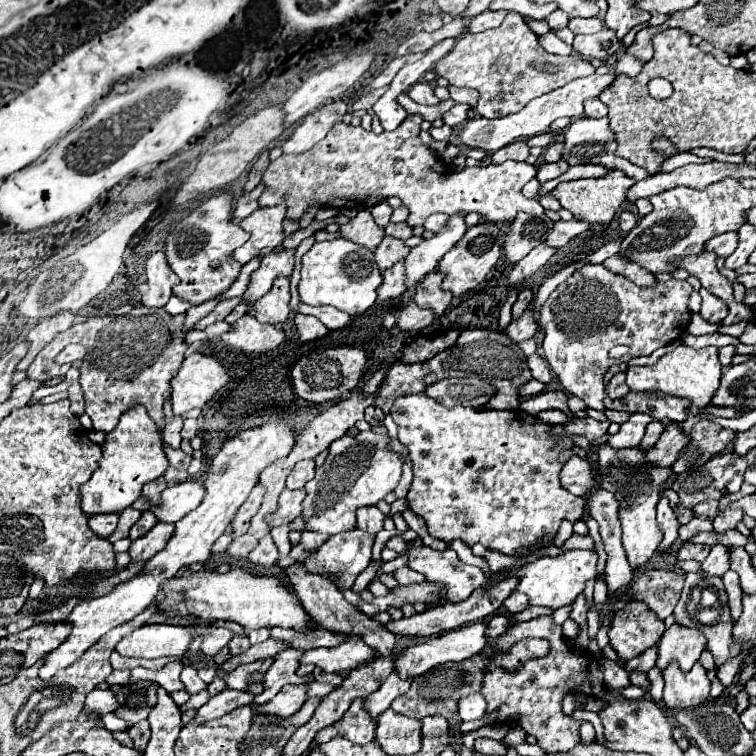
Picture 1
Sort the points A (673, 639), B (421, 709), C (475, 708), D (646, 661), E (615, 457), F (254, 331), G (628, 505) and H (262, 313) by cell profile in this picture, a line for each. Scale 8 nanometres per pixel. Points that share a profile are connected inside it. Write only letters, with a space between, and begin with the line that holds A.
A
B
C
D
E G
F
H

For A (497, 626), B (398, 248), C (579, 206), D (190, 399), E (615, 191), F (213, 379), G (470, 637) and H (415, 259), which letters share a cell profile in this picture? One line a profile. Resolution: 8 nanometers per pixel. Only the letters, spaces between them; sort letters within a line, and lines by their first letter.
A
B
C E
D F
G
H

